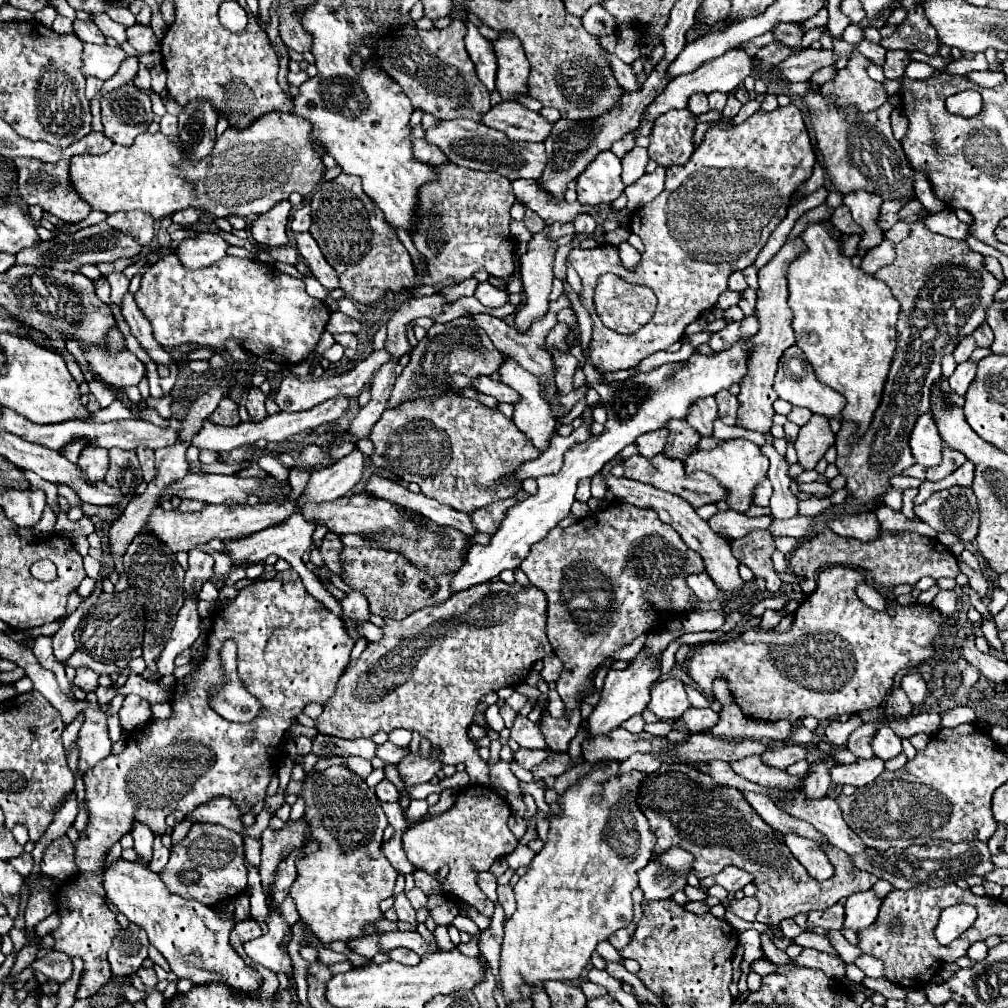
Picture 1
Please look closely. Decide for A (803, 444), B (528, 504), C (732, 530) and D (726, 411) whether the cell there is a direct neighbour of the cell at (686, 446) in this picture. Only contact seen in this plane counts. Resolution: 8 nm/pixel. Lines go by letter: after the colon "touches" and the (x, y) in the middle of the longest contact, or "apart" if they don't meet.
A: apart
B: touches (673, 419)
C: apart
D: apart

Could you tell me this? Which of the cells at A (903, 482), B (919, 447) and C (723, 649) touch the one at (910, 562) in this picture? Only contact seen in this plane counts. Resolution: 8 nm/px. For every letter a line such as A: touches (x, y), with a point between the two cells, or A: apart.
A: apart
B: apart
C: touches (849, 567)

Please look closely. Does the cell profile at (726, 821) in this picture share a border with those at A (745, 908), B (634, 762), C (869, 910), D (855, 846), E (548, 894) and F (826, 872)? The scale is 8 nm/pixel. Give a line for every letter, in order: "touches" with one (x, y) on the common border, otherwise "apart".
A: touches (758, 906)
B: touches (654, 771)
C: touches (858, 891)
D: touches (838, 847)
E: touches (646, 817)
F: touches (804, 868)

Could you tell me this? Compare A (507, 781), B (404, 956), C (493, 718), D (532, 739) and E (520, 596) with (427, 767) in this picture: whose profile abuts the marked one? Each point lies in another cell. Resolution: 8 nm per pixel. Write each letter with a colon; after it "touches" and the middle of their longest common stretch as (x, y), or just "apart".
A: apart
B: apart
C: apart
D: apart
E: touches (441, 753)

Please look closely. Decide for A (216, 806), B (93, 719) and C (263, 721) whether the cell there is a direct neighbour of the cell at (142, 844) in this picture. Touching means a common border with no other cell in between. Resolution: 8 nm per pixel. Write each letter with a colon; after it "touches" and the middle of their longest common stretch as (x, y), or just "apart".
A: apart
B: apart
C: touches (143, 824)

